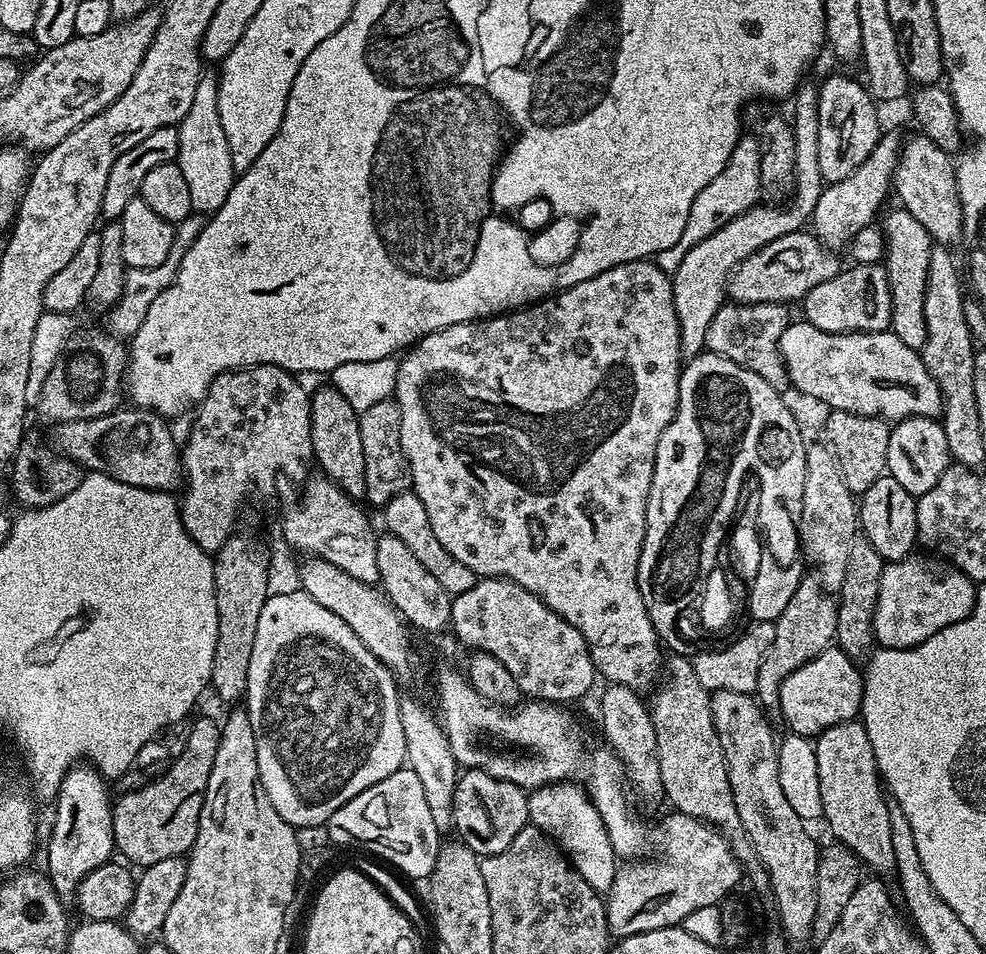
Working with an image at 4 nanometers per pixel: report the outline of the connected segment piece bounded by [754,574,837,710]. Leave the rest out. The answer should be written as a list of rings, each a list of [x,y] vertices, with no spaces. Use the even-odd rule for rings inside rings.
[[[806,574],[800,580],[794,598],[790,598],[786,610],[774,621],[774,642],[770,650],[762,658],[762,666],[758,670],[758,682],[754,693],[755,699],[765,709],[779,709],[782,682],[798,670],[807,660],[813,660],[822,650],[833,647],[836,638],[836,606],[837,601],[825,592],[815,575]]]

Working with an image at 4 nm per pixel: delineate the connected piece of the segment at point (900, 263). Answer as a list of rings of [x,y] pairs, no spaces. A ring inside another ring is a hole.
[[[903,206],[896,209],[882,220],[885,250],[882,265],[888,272],[890,298],[892,299],[891,331],[906,346],[917,350],[923,349],[926,342],[926,278],[930,270],[930,254],[934,247],[932,235]]]

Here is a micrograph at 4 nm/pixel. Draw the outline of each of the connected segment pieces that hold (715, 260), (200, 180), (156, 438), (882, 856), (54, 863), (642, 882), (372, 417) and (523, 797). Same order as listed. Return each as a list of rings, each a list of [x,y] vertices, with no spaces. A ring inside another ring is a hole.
[[[804,82],[794,93],[796,100],[796,186],[790,199],[783,206],[768,202],[746,210],[738,218],[734,218],[714,234],[702,238],[678,262],[678,270],[674,270],[672,290],[674,314],[678,314],[678,330],[680,331],[681,357],[691,358],[705,351],[706,330],[710,330],[710,321],[718,314],[720,307],[726,303],[728,277],[736,269],[740,261],[745,260],[774,238],[782,238],[782,234],[801,231],[811,221],[812,211],[818,204],[826,181],[818,170],[818,106],[816,105],[815,83]]]
[[[201,75],[198,90],[194,90],[194,102],[186,110],[186,118],[179,122],[178,154],[175,164],[182,170],[190,189],[192,211],[196,214],[214,214],[226,202],[237,172],[230,162],[230,142],[226,142],[226,130],[222,130],[222,118],[218,114],[219,79],[215,75]]]
[[[120,406],[115,412],[104,416],[82,421],[66,421],[57,423],[52,440],[56,443],[55,451],[63,457],[68,457],[88,472],[101,472],[118,482],[126,482],[130,486],[138,486],[146,490],[172,492],[182,480],[182,452],[178,440],[172,437],[168,429],[169,421],[156,412],[148,412],[135,406]]]
[[[855,720],[828,727],[815,739],[814,746],[822,797],[822,818],[833,834],[831,837],[855,853],[865,867],[873,871],[875,877],[886,882],[892,880],[896,875],[897,863],[889,801],[863,723]]]
[[[73,766],[62,778],[54,797],[56,813],[52,816],[52,833],[48,836],[48,868],[46,875],[64,902],[71,901],[78,886],[90,870],[109,863],[116,852],[113,801],[108,801],[105,777],[92,766]],[[84,767],[84,768],[80,768]]]
[[[675,810],[669,813],[660,824],[664,860],[640,858],[625,863],[606,893],[608,931],[613,937],[683,925],[694,910],[717,907],[742,880],[742,865],[719,830],[693,816]]]
[[[395,399],[374,402],[370,410],[359,413],[362,430],[362,454],[366,454],[366,494],[367,503],[383,506],[398,494],[409,491],[412,487],[412,475],[402,450],[402,414]]]
[[[477,768],[461,771],[456,778],[452,803],[452,828],[458,840],[478,857],[502,854],[514,834],[529,823],[527,802],[529,793],[516,784],[494,778]]]

